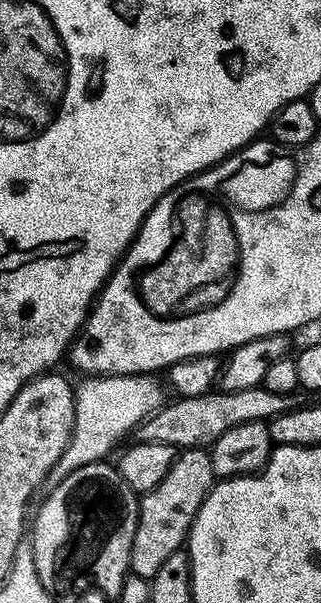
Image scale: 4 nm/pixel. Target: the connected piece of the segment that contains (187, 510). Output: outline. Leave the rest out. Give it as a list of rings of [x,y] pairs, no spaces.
[[[186,448],[175,453],[170,470],[148,492],[140,496],[138,522],[134,530],[134,546],[130,550],[131,575],[151,582],[154,574],[168,561],[170,554],[185,547],[188,532],[192,528],[202,502],[217,483],[210,451],[203,448]]]

